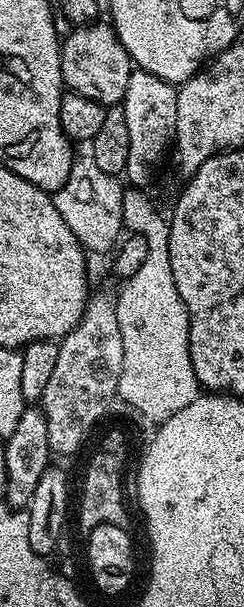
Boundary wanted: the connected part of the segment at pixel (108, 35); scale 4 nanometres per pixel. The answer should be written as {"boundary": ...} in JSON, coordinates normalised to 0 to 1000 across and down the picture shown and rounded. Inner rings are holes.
{"boundary":[[[422,33],[328,40],[299,49],[311,51],[283,63],[266,61],[246,77],[246,110],[266,143],[291,153],[352,158],[352,165],[385,165],[434,178],[496,173],[549,114],[500,66],[484,66],[475,51]]]}

